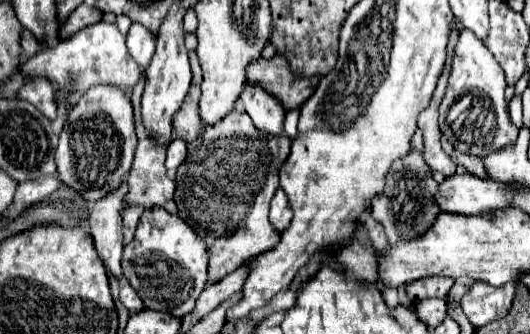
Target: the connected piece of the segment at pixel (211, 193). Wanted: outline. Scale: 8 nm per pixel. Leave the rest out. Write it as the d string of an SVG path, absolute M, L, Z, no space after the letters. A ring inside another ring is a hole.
M244 87L240 101L246 111L236 105L224 119L204 127L202 135L188 143L188 159L178 167L176 177L178 215L208 245L208 283L220 281L280 241L280 233L268 221L268 209L278 189L278 171L290 155L290 139L282 135L286 111L260 87Z

